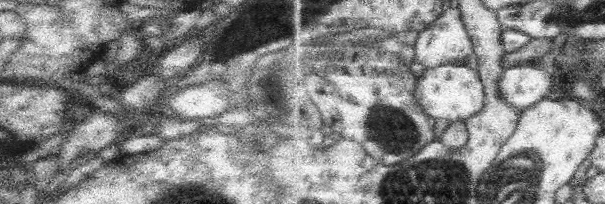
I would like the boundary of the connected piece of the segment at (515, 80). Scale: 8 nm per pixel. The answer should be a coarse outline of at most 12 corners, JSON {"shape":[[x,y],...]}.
{"shape":[[527,62],[508,68],[500,91],[520,112],[560,88],[563,75]]}

